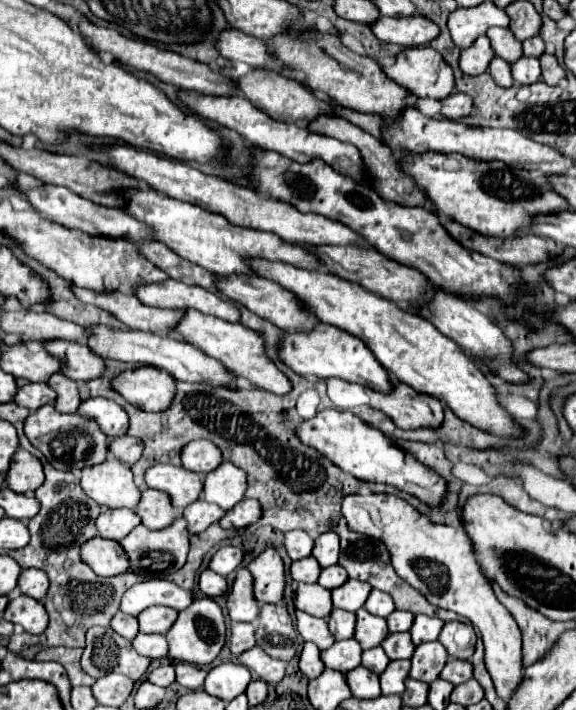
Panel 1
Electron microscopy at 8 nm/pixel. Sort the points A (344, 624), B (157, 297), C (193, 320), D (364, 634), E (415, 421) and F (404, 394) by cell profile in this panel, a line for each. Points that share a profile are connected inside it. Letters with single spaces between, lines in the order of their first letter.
A
B
C
D
E F

